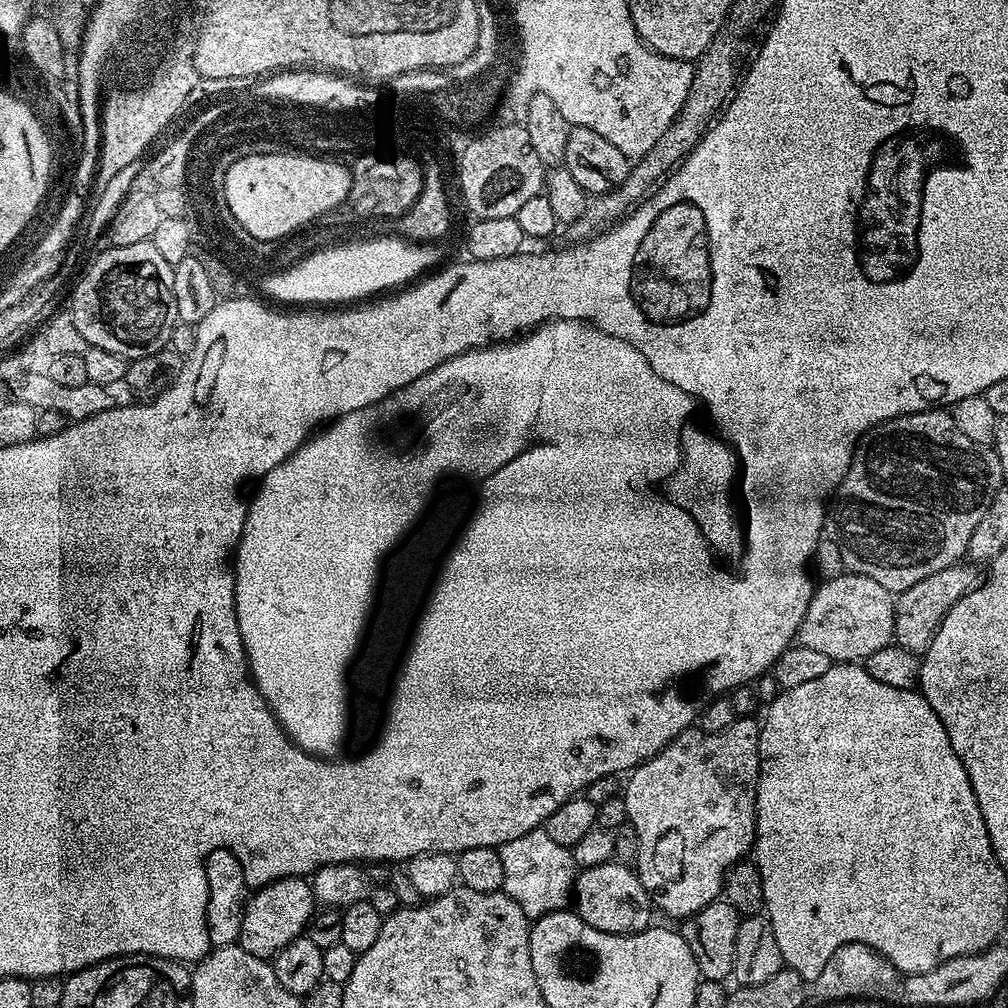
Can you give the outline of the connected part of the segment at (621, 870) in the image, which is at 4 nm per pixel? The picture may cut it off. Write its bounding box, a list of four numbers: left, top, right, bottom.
[574,862,653,936]

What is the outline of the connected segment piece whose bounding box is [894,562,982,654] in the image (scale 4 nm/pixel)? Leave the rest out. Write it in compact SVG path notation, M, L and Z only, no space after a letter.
M957 562L948 568L938 570L921 580L913 579L907 588L899 593L896 600L896 630L894 640L897 645L911 652L923 654L930 646L934 634L940 629L940 623L946 614L968 592L973 592L982 583L982 572L975 563Z

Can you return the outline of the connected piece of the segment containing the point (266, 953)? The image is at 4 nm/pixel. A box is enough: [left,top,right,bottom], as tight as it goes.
[238,876,318,960]

